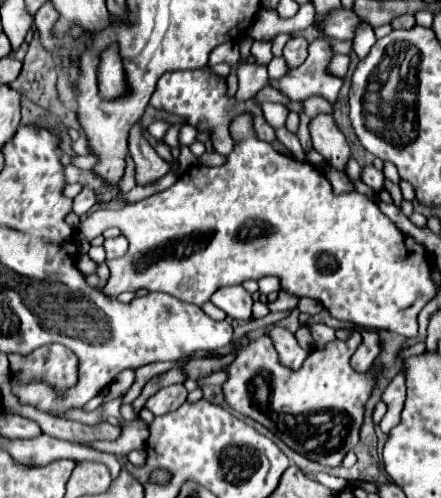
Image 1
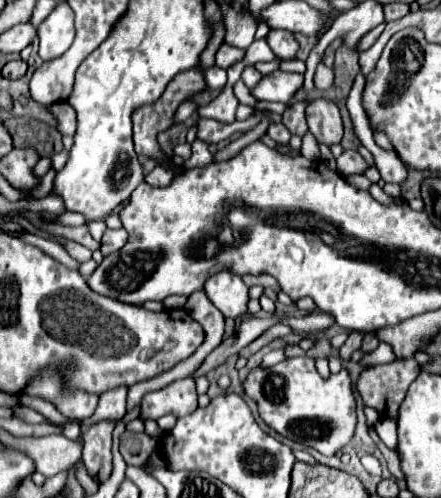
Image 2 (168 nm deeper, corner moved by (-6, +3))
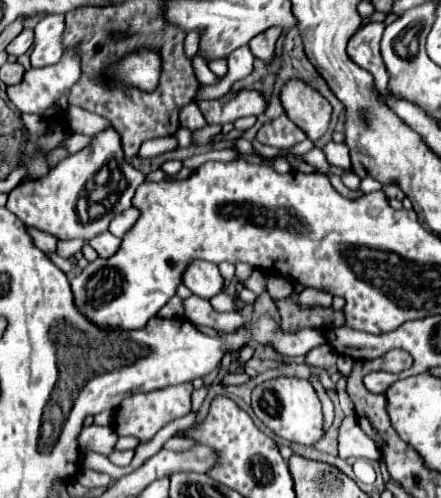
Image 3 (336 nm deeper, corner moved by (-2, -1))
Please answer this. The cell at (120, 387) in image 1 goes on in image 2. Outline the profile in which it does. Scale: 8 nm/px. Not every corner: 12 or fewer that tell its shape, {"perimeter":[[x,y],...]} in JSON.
{"perimeter":[[114,420],[84,434],[88,474],[106,482],[112,472]]}

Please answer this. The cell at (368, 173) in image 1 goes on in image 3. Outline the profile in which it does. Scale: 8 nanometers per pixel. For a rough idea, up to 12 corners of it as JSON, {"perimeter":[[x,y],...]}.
{"perimeter":[[328,142],[322,148],[328,164],[350,170],[346,144]]}

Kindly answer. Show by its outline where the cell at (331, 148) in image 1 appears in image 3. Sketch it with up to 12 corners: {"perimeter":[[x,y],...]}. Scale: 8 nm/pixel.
{"perimeter":[[306,82],[280,90],[286,116],[318,140],[332,106]]}

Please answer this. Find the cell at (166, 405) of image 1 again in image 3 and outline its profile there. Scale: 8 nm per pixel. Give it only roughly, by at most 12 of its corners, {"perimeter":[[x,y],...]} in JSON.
{"perimeter":[[192,384],[124,398],[118,436],[140,444],[190,412]]}

